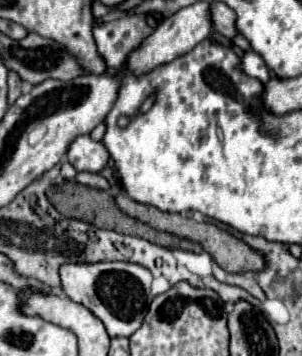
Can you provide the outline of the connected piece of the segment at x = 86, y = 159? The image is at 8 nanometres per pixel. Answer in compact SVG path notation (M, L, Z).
M83 135L71 143L67 159L77 171L101 173L107 167L109 151L101 141L93 141L89 135Z

